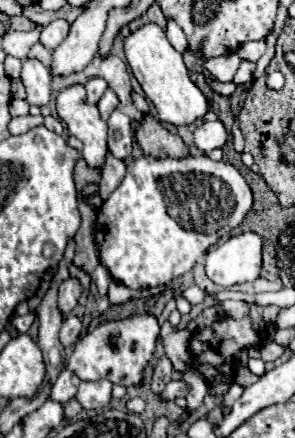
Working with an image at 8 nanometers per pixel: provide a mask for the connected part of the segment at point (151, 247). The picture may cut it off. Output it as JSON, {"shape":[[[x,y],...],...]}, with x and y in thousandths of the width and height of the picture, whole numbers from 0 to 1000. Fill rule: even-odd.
{"shape":[[[468,358],[434,372],[427,404],[339,468],[319,509],[319,550],[339,573],[339,600],[373,619],[393,646],[441,660],[488,660],[522,651],[576,651],[590,637],[644,623],[671,591],[753,541],[807,518],[854,477],[854,436],[814,390],[766,368],[719,368],[678,358]]]}

